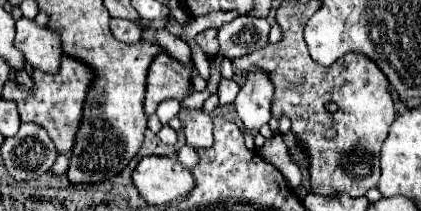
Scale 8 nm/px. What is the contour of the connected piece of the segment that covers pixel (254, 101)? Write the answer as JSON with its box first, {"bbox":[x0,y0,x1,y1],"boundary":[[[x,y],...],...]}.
{"bbox":[234,69,272,133],"boundary":[[[260,69],[248,73],[248,81],[242,85],[240,93],[234,99],[234,109],[244,123],[244,129],[256,133],[262,125],[270,121],[270,103],[272,103],[272,81]]]}

